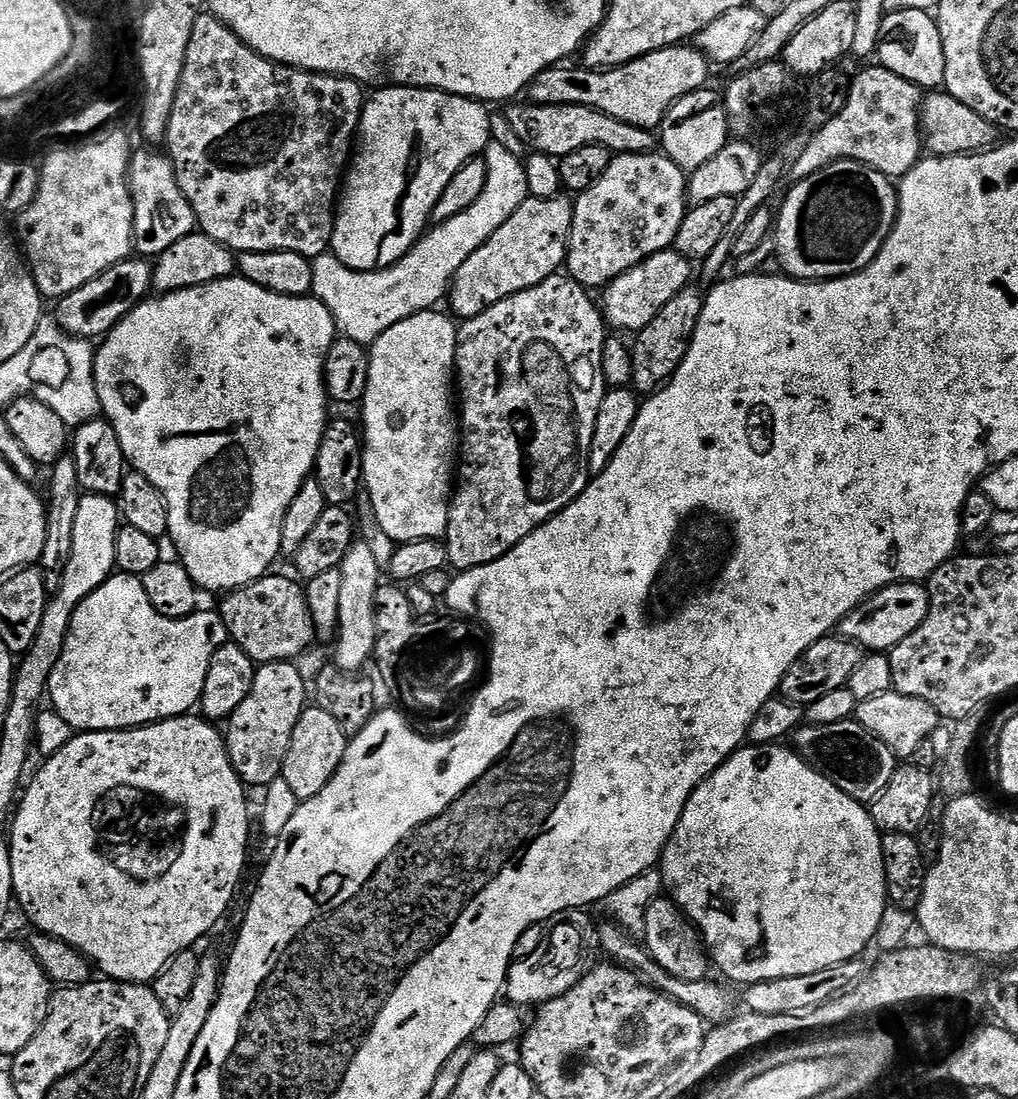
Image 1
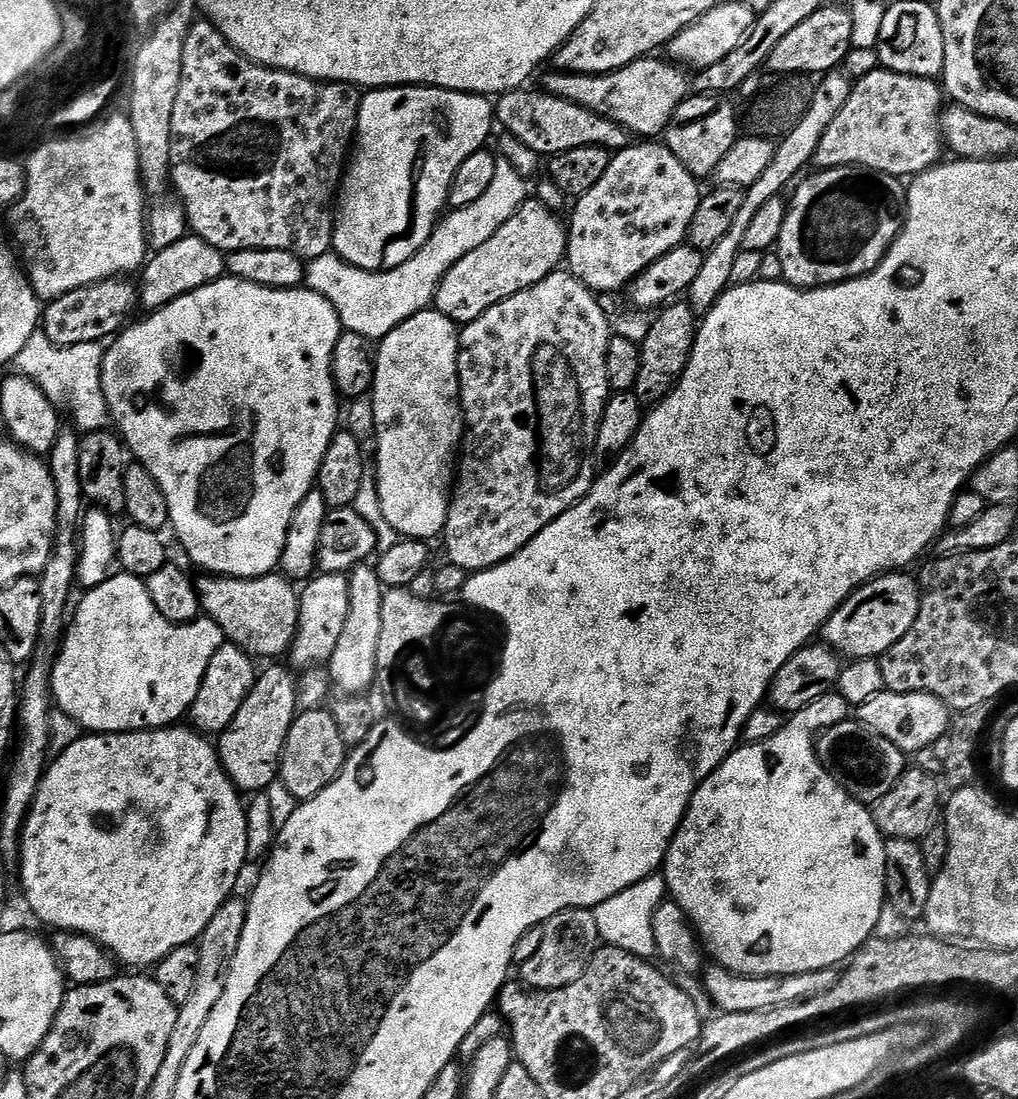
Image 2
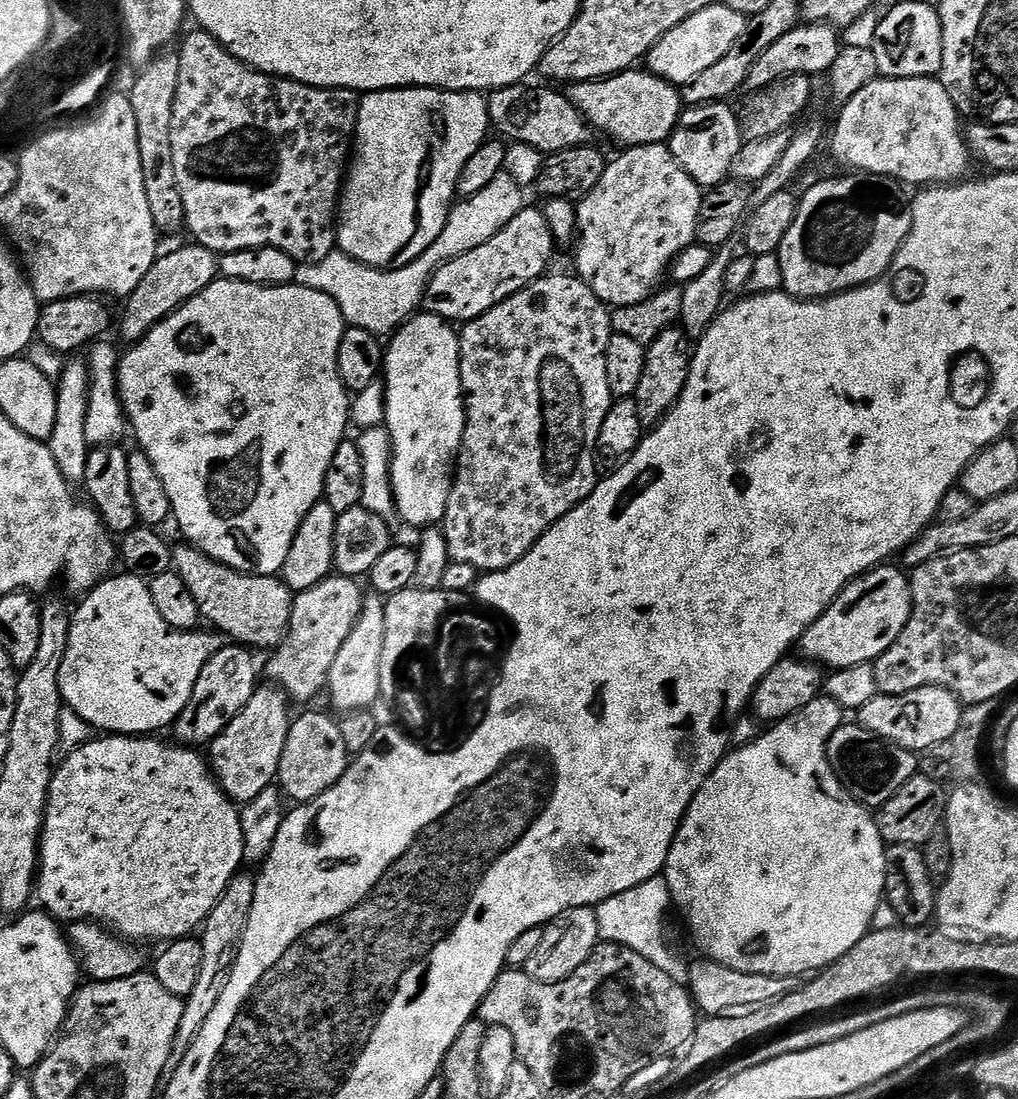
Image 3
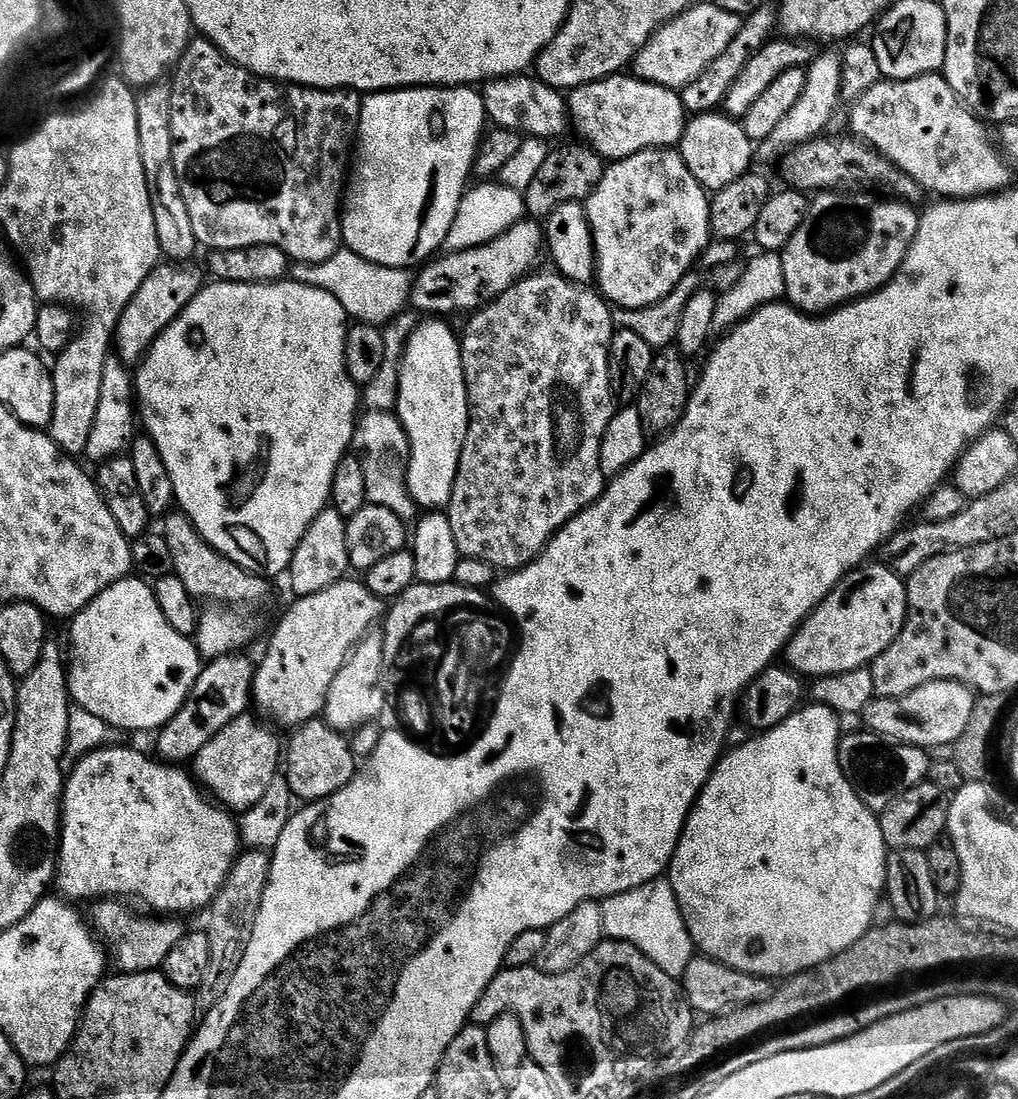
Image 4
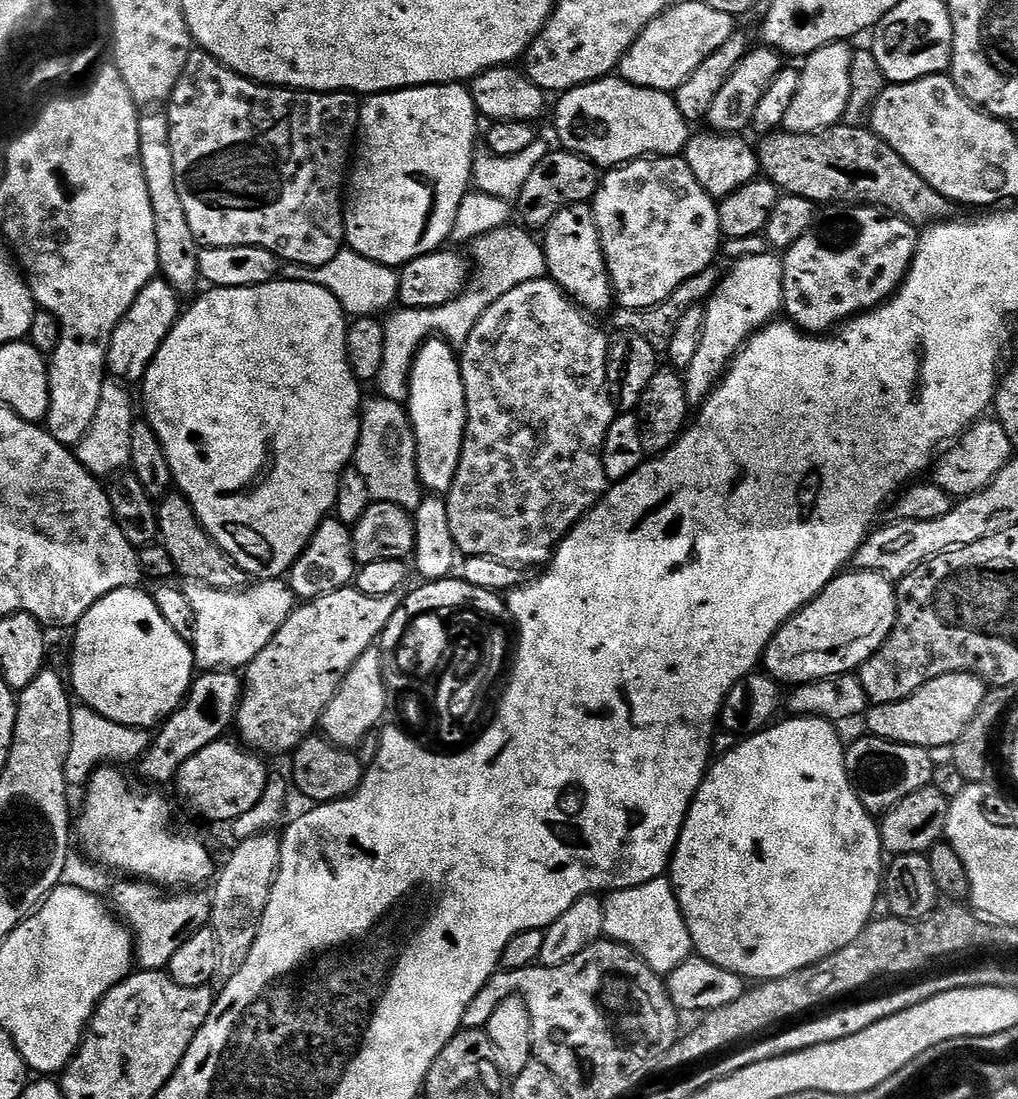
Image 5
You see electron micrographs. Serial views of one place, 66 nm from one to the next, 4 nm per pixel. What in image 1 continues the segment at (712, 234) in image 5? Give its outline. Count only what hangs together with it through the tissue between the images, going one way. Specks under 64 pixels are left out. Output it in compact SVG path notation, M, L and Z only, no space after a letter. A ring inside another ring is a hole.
M655 151L613 155L606 174L602 174L602 178L598 178L598 182L594 182L590 190L575 197L572 205L572 233L568 239L567 275L584 288L604 290L620 275L634 270L652 255L671 249L689 207L688 176L669 156Z

